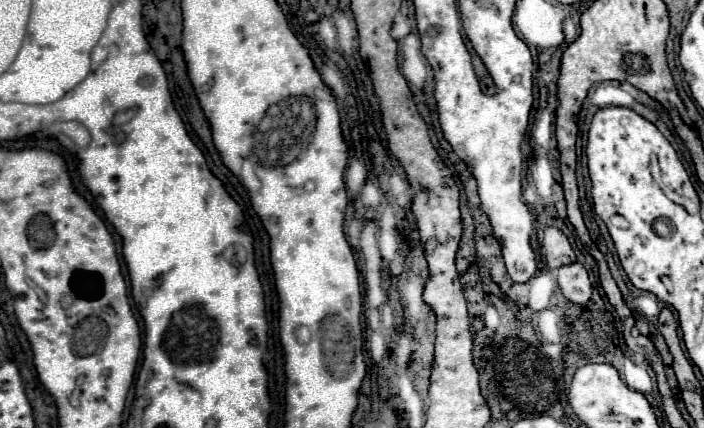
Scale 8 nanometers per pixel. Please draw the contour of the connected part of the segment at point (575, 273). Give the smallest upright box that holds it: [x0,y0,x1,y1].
[558,262,592,304]

